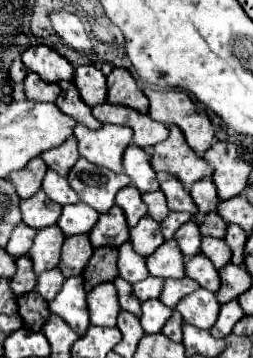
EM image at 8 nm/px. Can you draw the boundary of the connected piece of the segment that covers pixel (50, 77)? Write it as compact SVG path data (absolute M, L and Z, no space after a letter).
M38 45L38 47L26 49L22 53L22 63L30 71L38 73L46 83L56 83L56 81L74 77L74 67L70 65L70 61L64 59L50 45Z

